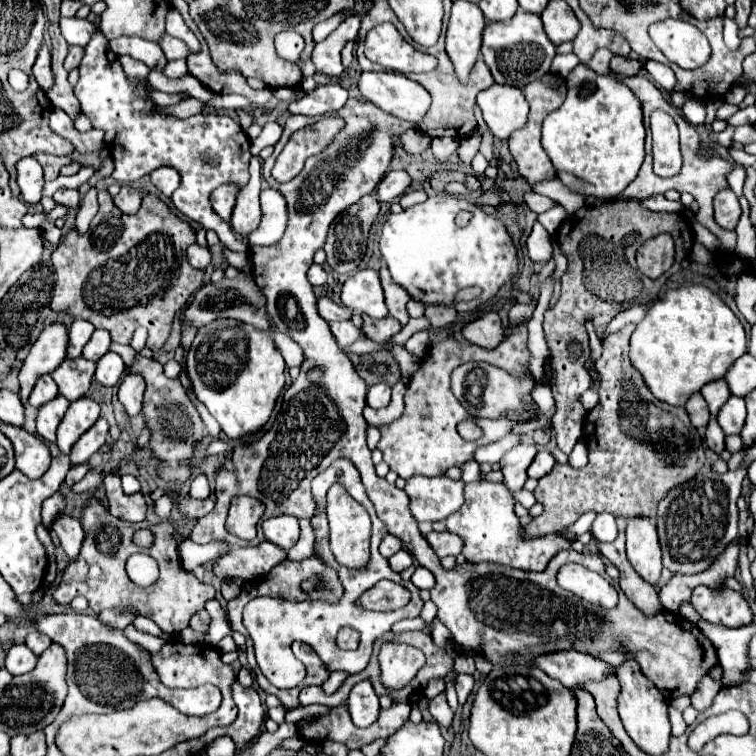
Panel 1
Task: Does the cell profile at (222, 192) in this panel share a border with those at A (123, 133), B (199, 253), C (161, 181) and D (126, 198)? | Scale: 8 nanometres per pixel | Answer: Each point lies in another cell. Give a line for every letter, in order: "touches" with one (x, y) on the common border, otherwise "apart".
A: touches (211, 202)
B: apart
C: apart
D: apart

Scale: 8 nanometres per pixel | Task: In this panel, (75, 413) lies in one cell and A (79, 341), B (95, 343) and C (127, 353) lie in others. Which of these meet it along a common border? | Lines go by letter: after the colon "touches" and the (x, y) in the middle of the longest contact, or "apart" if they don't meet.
A: apart
B: apart
C: apart

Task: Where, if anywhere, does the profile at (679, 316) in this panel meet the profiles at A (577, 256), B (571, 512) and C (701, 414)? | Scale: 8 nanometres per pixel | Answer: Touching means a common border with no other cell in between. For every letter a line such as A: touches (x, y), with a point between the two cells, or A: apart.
A: touches (658, 295)
B: touches (643, 378)
C: touches (689, 396)

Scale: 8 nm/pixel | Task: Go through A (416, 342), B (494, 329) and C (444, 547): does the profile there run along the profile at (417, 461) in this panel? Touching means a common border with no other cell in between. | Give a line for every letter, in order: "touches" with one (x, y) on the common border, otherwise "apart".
A: touches (427, 351)
B: touches (481, 346)
C: apart

